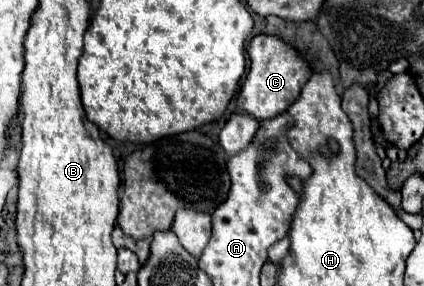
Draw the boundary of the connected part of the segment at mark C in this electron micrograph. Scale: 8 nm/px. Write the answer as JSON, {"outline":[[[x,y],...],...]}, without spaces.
{"outline":[[[267,34],[255,36],[249,42],[247,54],[249,54],[251,66],[241,86],[241,92],[235,100],[239,106],[239,112],[241,114],[245,112],[257,120],[269,120],[269,118],[283,114],[289,108],[289,104],[293,104],[293,100],[297,100],[297,96],[301,94],[303,84],[311,76],[311,68],[301,56],[297,56],[297,50],[293,46]]]}

